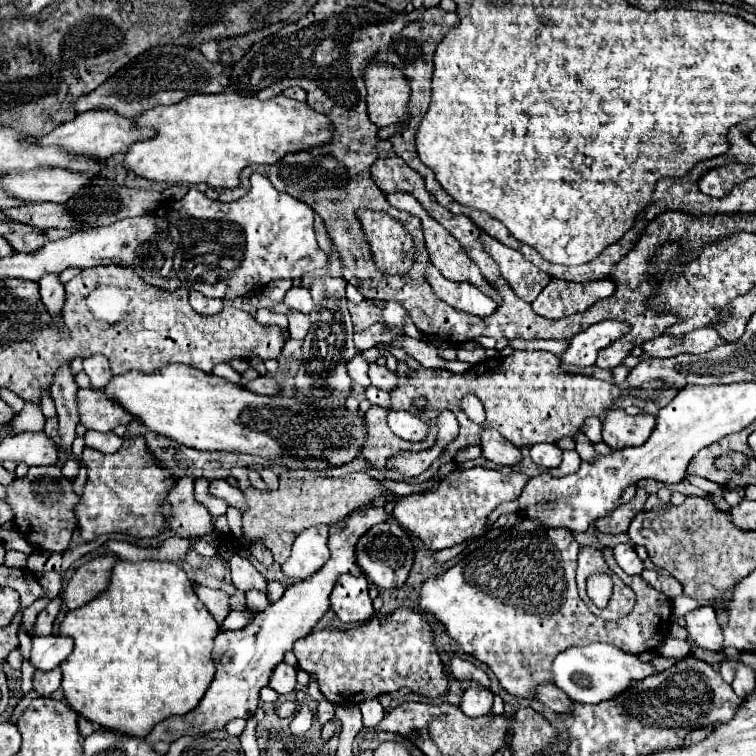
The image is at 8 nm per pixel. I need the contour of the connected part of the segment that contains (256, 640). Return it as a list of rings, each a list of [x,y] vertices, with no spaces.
[[[369,506],[367,510],[355,512],[343,528],[337,528],[333,524],[331,536],[329,536],[329,560],[325,566],[315,572],[309,580],[295,582],[289,586],[283,594],[281,600],[269,604],[263,612],[255,614],[255,620],[243,628],[243,630],[229,630],[229,632],[219,632],[215,638],[215,648],[213,648],[213,662],[215,662],[215,678],[211,686],[207,688],[205,696],[197,704],[197,708],[189,714],[183,716],[171,716],[161,720],[145,738],[139,738],[147,744],[157,744],[157,742],[175,742],[181,736],[187,734],[199,734],[199,732],[211,732],[223,728],[229,720],[233,718],[249,718],[259,702],[259,690],[269,684],[271,670],[283,662],[283,654],[293,648],[293,642],[299,638],[305,638],[317,620],[329,610],[329,594],[333,590],[335,578],[339,574],[361,574],[359,566],[355,564],[355,544],[359,536],[363,536],[373,524],[385,522],[387,512],[383,506]]]

